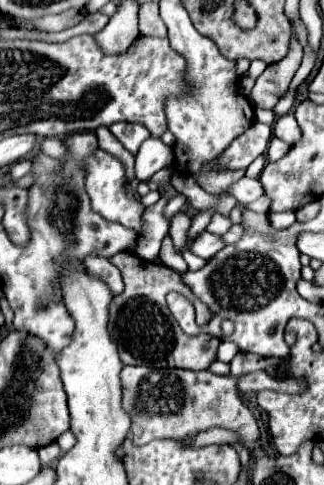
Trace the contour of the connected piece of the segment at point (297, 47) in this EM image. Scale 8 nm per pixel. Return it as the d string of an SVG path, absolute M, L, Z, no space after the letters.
M292 37L288 55L282 61L268 65L264 73L256 79L254 89L250 91L250 101L260 109L272 109L288 89L292 75L300 67L300 61L302 61L302 45L298 43L296 37Z

